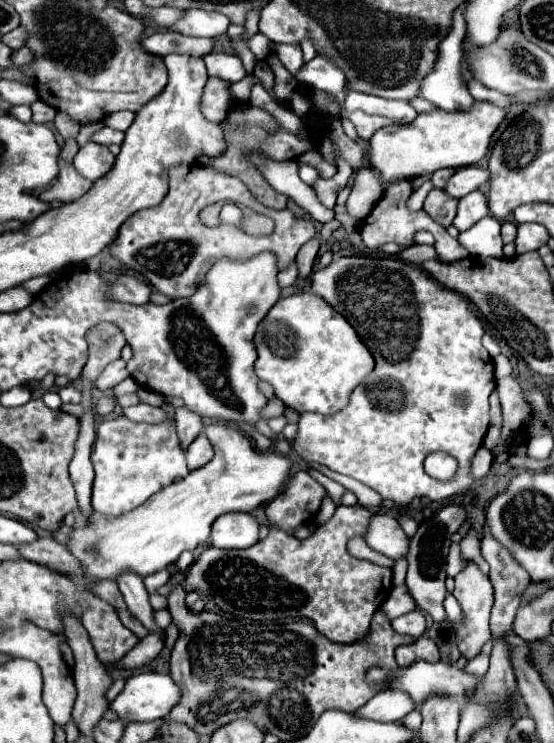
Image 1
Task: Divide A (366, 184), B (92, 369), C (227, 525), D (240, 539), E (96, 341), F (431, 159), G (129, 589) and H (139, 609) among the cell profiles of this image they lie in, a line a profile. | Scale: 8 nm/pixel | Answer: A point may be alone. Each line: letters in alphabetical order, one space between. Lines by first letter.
A
B E
C D
F
G H

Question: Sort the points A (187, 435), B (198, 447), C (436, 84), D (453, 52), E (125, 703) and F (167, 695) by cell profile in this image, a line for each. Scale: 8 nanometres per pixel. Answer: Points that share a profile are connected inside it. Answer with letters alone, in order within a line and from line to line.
A
B
C D
E F

